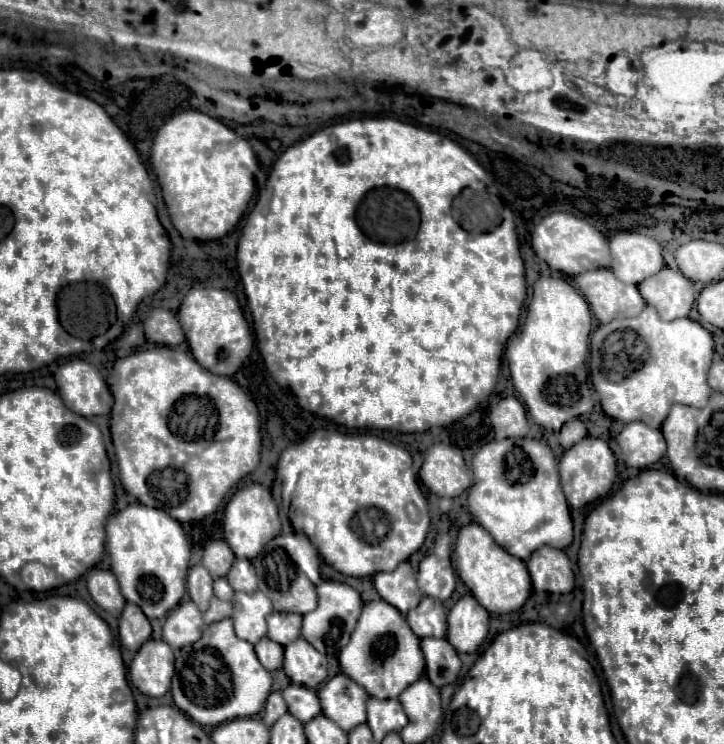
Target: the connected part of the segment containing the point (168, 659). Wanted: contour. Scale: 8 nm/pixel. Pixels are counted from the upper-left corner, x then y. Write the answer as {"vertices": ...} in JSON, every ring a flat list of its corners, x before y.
{"vertices":[[149,639,129,665,131,683,149,697,163,697,171,687,173,649,161,639]]}

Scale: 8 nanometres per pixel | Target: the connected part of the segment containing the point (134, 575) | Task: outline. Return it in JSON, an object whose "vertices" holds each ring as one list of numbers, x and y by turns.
{"vertices":[[141,503,127,505,107,519,105,547,111,559,111,571,127,603,139,605,149,619,161,619,179,605,185,595,191,545,177,519,157,507,143,507]]}

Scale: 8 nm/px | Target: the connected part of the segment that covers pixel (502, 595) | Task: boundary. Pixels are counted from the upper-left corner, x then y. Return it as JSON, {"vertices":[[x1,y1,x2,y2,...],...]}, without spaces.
{"vertices":[[469,523,459,529,455,541,455,561,461,581,489,613,503,615,517,611,531,594,531,577,527,565,503,551,503,547,499,547,495,539,491,539,491,535,479,527,479,523]]}

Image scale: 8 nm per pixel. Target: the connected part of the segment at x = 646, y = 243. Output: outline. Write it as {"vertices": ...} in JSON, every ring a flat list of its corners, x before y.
{"vertices":[[619,231,609,239,611,271,623,283,637,285,665,267,661,245,639,233]]}

